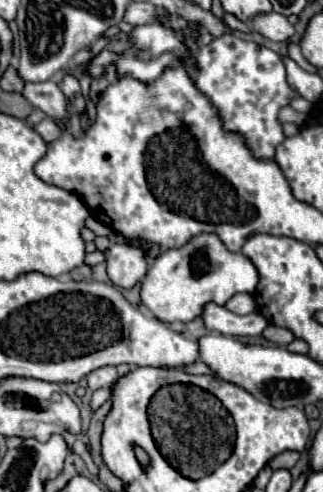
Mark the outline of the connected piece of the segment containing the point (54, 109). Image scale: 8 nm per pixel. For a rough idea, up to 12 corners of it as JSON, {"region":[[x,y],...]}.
{"region":[[54,80],[26,82],[22,94],[50,118],[66,116],[66,96]]}

